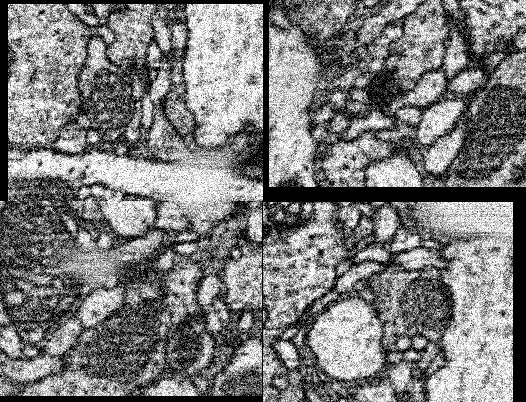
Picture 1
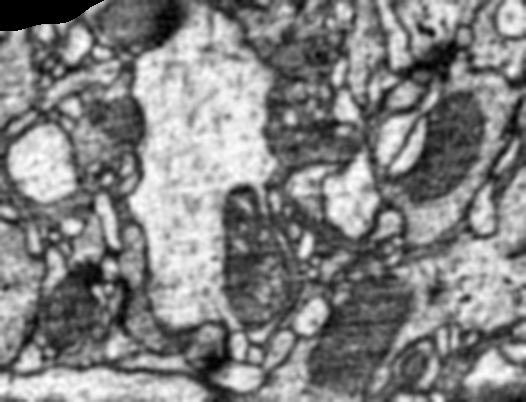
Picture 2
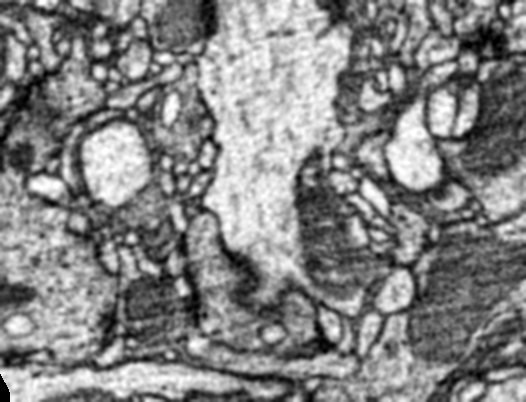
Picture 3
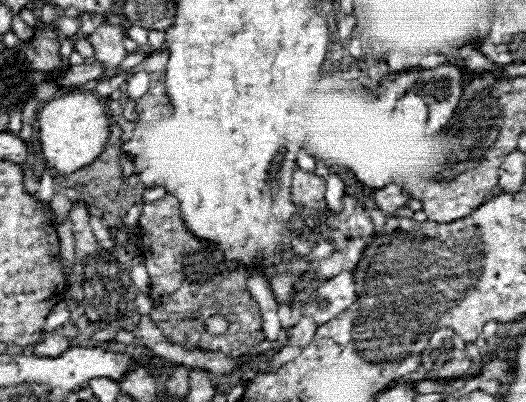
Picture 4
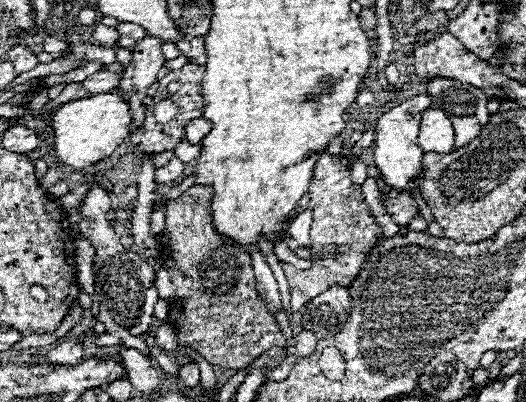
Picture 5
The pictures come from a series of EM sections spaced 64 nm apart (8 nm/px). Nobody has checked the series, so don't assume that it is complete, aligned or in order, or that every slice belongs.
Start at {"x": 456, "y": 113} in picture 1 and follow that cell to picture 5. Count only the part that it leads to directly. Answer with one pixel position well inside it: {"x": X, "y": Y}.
{"x": 436, "y": 132}

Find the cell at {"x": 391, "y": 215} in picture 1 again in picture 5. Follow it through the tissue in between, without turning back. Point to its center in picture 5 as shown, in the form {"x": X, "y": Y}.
{"x": 147, "y": 61}

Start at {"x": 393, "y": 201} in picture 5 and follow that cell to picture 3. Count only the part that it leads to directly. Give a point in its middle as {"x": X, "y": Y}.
{"x": 456, "y": 195}

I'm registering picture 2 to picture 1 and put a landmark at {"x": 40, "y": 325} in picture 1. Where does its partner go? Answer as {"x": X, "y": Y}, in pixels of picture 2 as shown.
{"x": 268, "y": 335}

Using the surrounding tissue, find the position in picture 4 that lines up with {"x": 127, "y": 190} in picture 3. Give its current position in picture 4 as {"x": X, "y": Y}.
{"x": 88, "y": 161}

